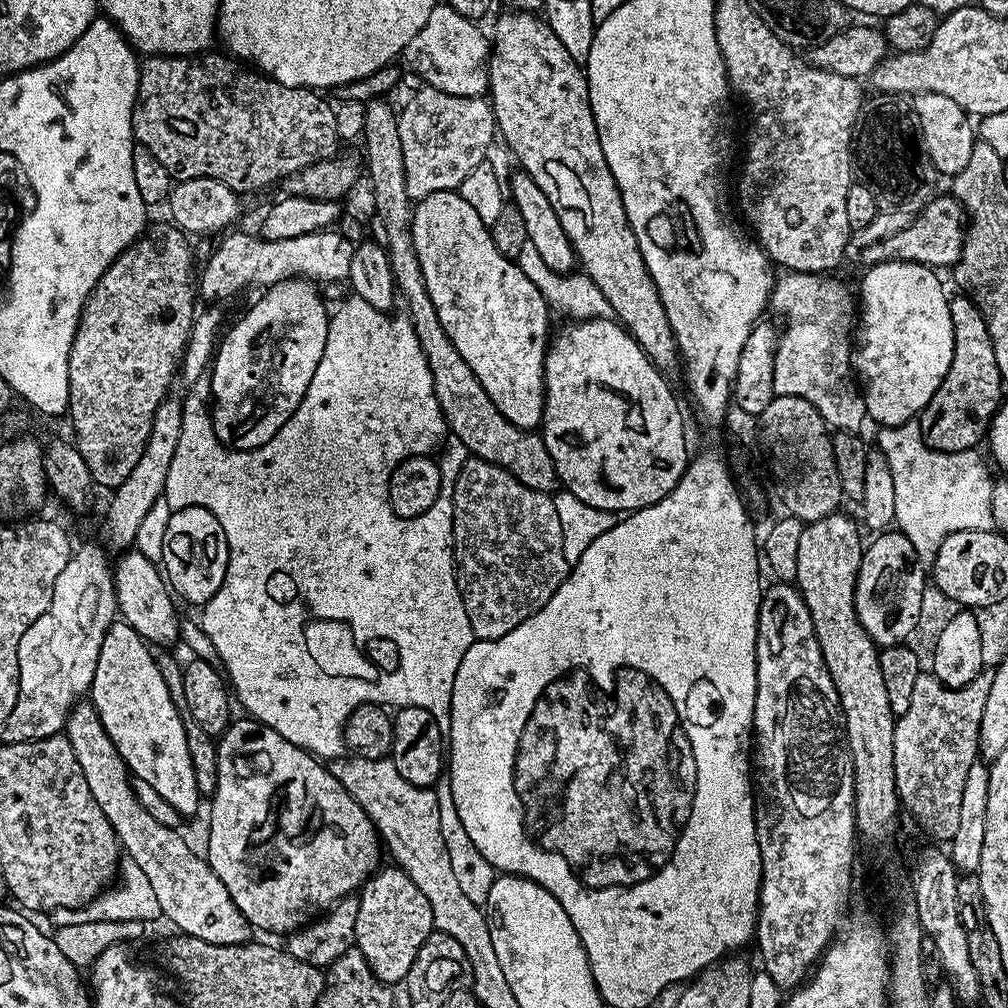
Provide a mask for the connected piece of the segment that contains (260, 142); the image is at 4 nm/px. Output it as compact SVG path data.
M205 50L199 54L190 56L161 56L159 54L148 54L140 60L140 77L138 78L138 94L136 95L136 105L132 111L132 135L135 143L141 148L150 150L162 164L166 166L172 174L181 180L190 178L214 178L224 184L229 184L238 194L252 192L255 188L264 188L267 184L279 185L288 179L294 172L300 172L303 168L316 164L319 160L326 160L337 155L338 146L342 141L338 134L338 122L336 121L335 107L323 100L319 91L311 88L295 88L280 84L271 76L264 75L259 70L253 70L245 66L239 59L231 55L223 54L219 56L216 50Z

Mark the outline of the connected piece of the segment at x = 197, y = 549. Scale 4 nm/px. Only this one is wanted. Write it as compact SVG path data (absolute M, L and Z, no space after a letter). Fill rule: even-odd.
M198 506L175 509L170 522L166 522L166 538L162 538L162 558L159 563L171 591L179 599L181 596L186 603L197 606L207 604L214 594L218 594L226 578L228 543L222 522L218 522L210 510Z

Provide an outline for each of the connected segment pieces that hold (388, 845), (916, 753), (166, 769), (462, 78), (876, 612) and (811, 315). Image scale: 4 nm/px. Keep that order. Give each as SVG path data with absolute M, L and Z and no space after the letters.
M345 754L331 761L330 771L334 778L338 778L338 782L342 782L342 786L352 795L354 802L358 802L358 806L362 806L362 810L366 810L366 814L372 819L372 825L380 834L387 855L389 852L396 859L393 861L414 882L414 886L418 886L418 890L422 890L422 894L426 894L426 902L430 902L432 911L433 929L450 934L450 938L455 938L458 946L462 946L462 950L466 950L466 958L470 958L470 970L473 977L502 977L502 965L498 962L498 954L494 954L494 942L490 942L490 930L485 909L466 898L465 892L458 886L456 875L453 875L450 857L442 838L442 825L439 818L439 812L442 809L441 797L432 788L419 788L406 782L406 778L402 778L402 774L398 774L398 770L390 758L375 760L374 758L362 758L355 754Z
M981 670L974 679L961 688L948 688L931 674L921 674L914 684L910 706L899 716L894 726L894 782L896 793L905 813L916 819L916 824L936 842L951 842L958 830L960 807L962 806L962 785L970 766L977 763L980 751L980 726L982 710L986 710L986 697L990 694L992 672Z
M113 622L102 638L102 646L98 650L98 664L92 679L90 701L131 775L135 779L150 782L150 786L154 786L154 790L158 790L158 794L162 794L162 798L166 798L166 802L170 802L170 806L174 806L174 810L178 810L181 817L188 818L199 810L202 797L198 782L194 782L190 750L186 750L184 716L177 701L176 704L172 701L172 692L164 681L164 672L156 665L151 651L153 652L153 649L131 626L123 622Z
M437 2L430 10L430 18L414 38L404 47L405 60L429 88L437 88L455 96L484 96L488 92L489 37L484 37L481 25L468 20L446 2Z
M884 530L869 548L863 549L862 566L856 579L856 613L858 622L878 646L903 644L916 628L924 608L926 568L920 563L910 538L899 530Z
M785 271L780 275L775 277L770 297L771 311L784 315L773 362L775 395L804 398L833 429L859 433L868 412L852 369L854 317L858 312L853 289L851 292L832 274Z

